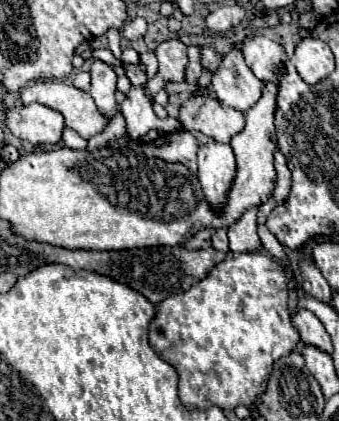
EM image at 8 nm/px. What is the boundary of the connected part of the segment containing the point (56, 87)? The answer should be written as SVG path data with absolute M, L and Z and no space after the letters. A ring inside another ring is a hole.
M53 80L35 82L33 86L21 90L19 100L23 104L39 102L47 108L61 112L65 118L65 126L75 130L85 140L93 138L95 134L107 128L107 118L99 114L95 100L87 92L65 82L53 82Z

